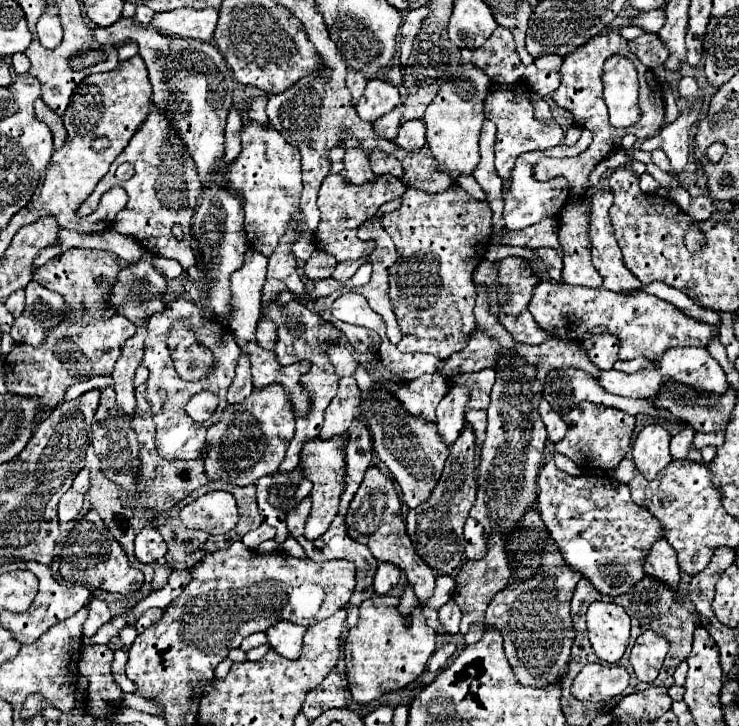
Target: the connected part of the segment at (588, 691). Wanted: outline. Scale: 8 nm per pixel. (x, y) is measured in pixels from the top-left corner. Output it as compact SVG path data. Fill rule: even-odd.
M587 664L573 680L573 696L577 700L603 702L619 696L629 686L629 672L613 664Z

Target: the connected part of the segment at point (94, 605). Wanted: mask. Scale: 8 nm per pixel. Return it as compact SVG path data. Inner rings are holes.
M91 596L91 600L89 600L89 618L83 624L83 634L93 636L97 632L97 628L103 626L109 620L111 620L109 606L99 596Z

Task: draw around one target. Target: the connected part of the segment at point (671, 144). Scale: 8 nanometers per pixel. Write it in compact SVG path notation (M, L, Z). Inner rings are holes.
M695 100L691 108L685 108L681 112L681 116L677 118L677 122L673 122L663 127L660 132L652 138L649 138L641 144L641 150L655 150L661 148L669 162L671 162L671 170L669 174L673 178L679 178L679 174L683 172L685 164L688 162L690 153L689 128L693 126L693 122L699 118L701 112L701 102Z

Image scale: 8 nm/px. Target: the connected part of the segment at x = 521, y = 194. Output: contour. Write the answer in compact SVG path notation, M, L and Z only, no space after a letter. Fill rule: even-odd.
M583 130L581 138L573 146L559 145L544 151L521 154L517 158L517 162L515 162L513 172L511 172L509 188L503 188L503 202L505 202L505 208L503 208L503 228L507 228L507 230L521 230L525 226L541 222L543 218L557 216L561 212L561 208L565 206L567 198L569 198L569 184L562 177L551 178L549 182L537 182L537 178L533 178L533 166L539 162L539 158L542 156L558 158L575 157L577 154L581 154L589 144L591 144L591 132Z

